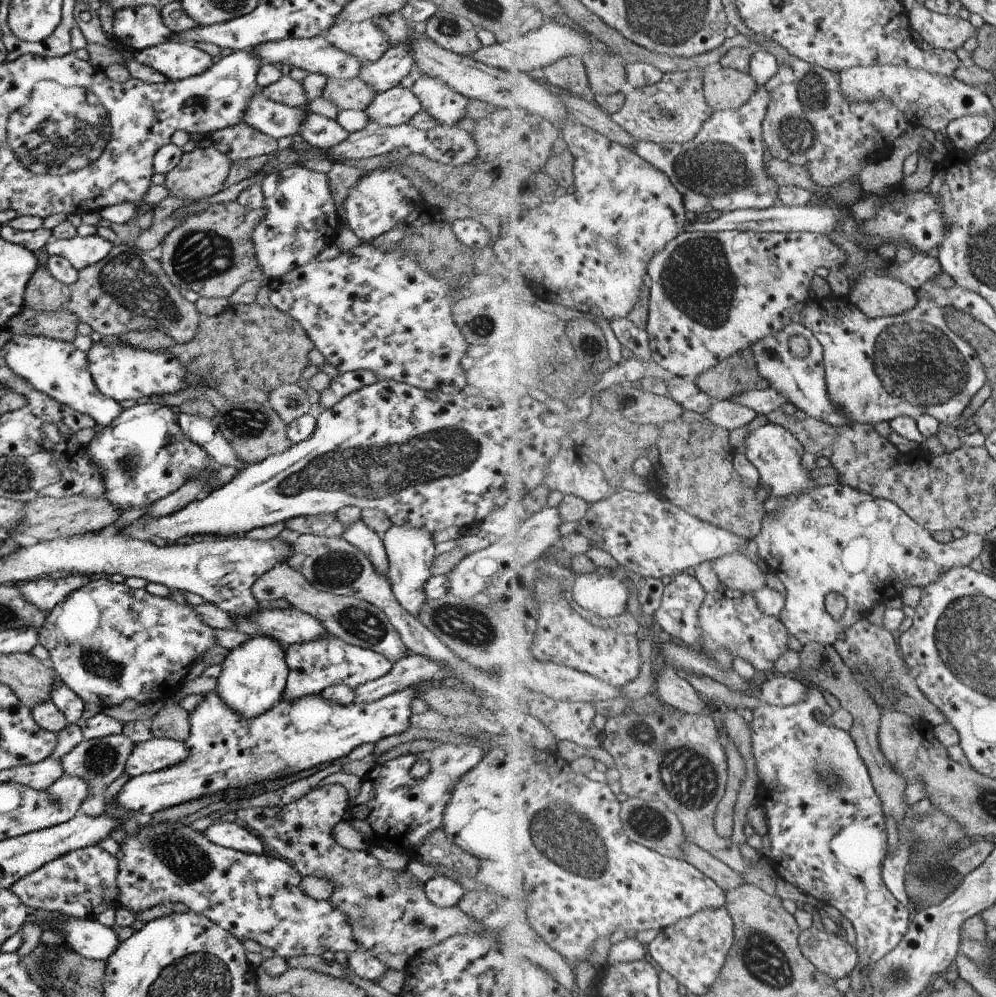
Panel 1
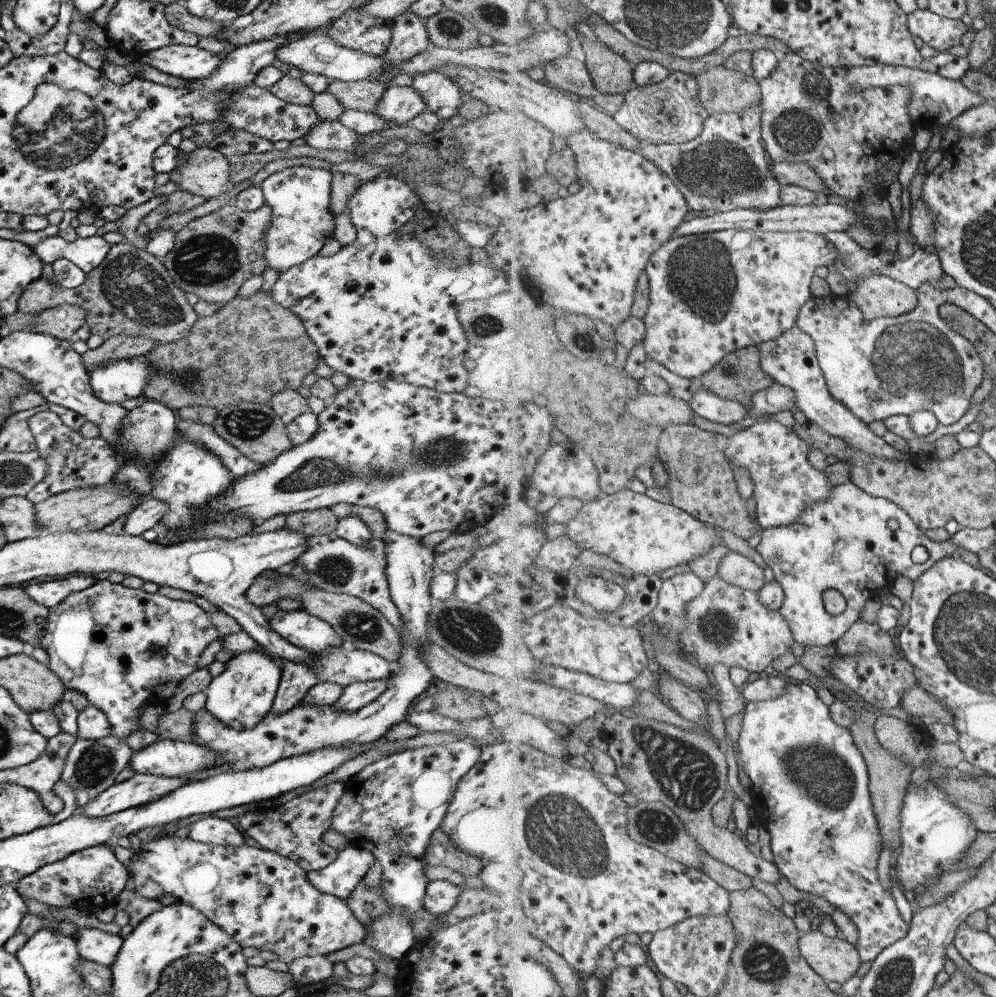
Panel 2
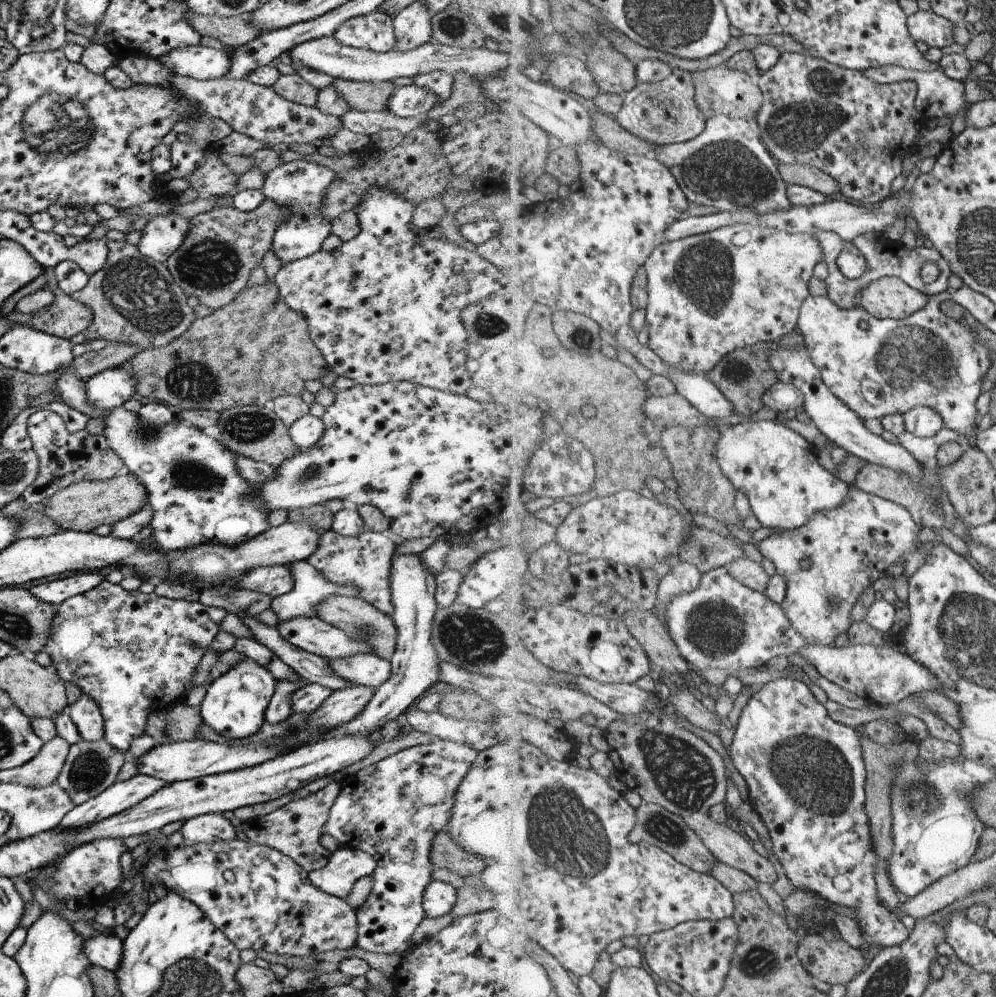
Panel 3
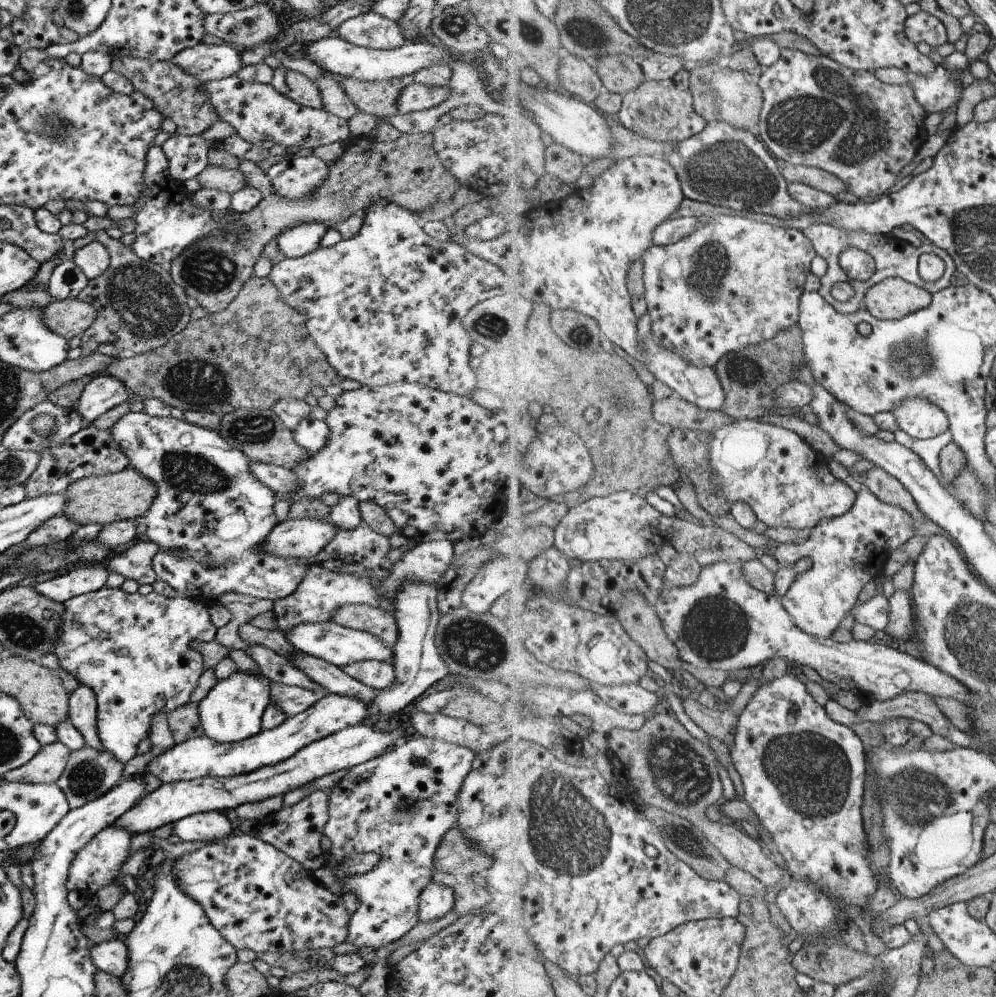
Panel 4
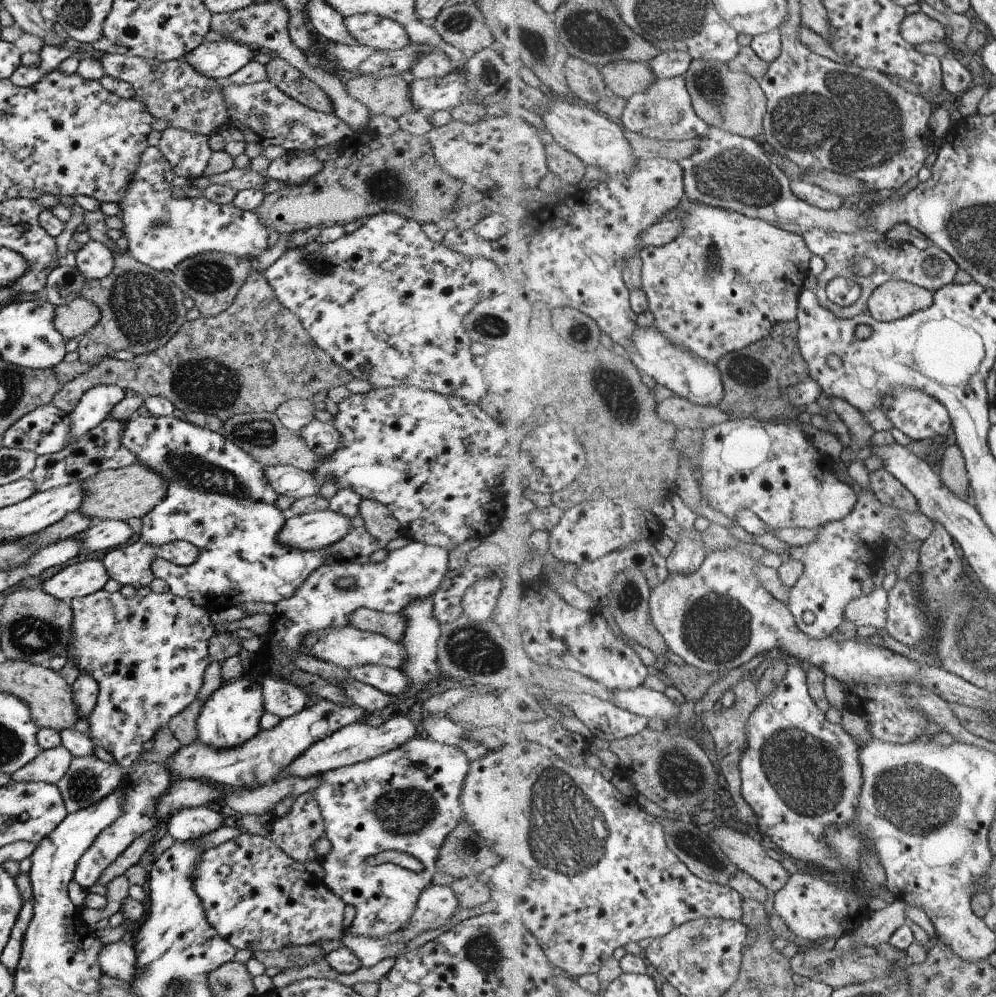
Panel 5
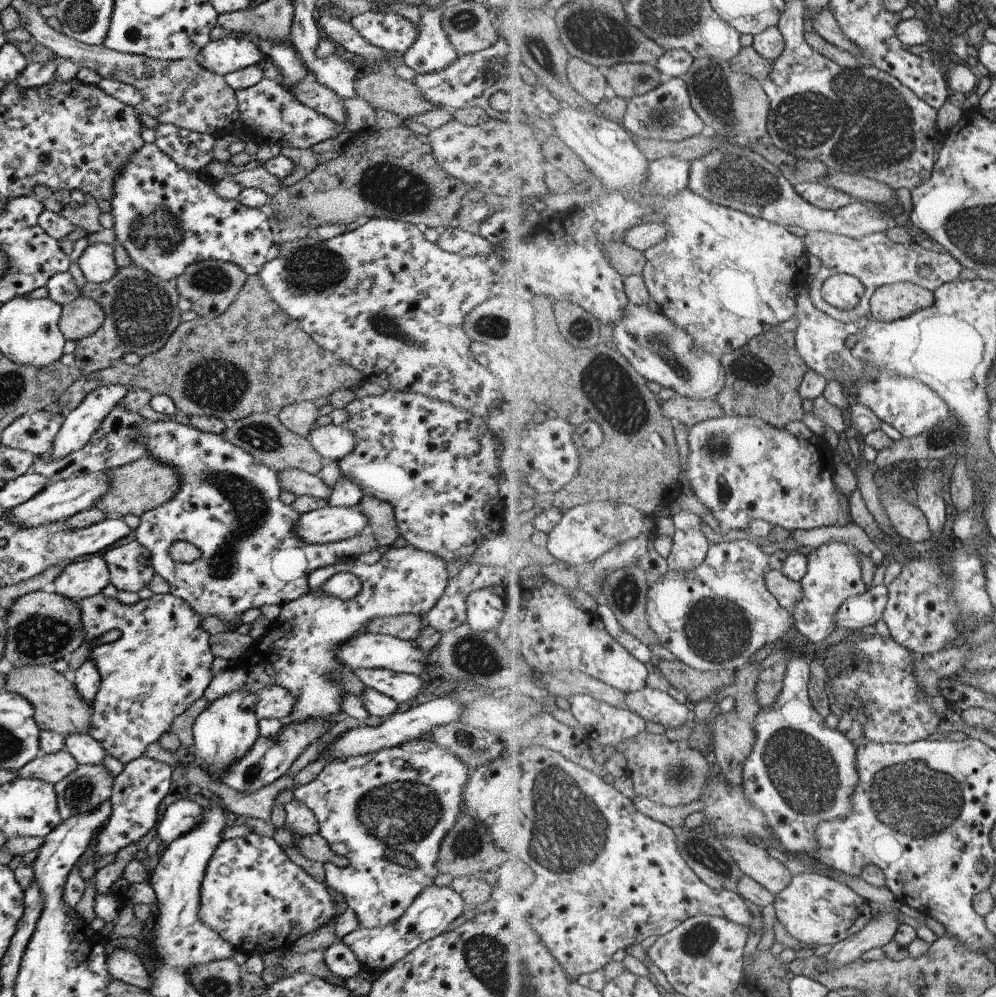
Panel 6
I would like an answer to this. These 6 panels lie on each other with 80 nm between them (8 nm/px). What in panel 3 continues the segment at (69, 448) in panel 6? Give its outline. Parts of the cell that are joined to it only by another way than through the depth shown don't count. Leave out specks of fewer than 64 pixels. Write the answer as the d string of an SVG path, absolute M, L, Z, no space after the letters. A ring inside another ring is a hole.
M125 367L108 368L90 376L84 383L84 391L86 392L89 404L98 409L110 409L119 407L124 400L135 397L136 378L134 374Z

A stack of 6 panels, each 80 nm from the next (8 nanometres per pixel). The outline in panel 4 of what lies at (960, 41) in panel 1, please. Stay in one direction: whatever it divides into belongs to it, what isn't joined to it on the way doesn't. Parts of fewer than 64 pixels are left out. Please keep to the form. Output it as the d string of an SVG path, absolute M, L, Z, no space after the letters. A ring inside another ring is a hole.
M921 10L914 15L909 15L906 20L906 33L917 44L926 42L929 46L934 47L947 42L945 24L939 18Z

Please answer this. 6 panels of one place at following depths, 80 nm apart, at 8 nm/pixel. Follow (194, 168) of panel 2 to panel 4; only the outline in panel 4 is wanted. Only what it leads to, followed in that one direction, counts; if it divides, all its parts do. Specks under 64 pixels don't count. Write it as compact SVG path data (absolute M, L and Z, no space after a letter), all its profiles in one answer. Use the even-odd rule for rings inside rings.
M209 164L196 176L196 179L201 189L213 189L227 194L246 186L246 180L238 170L219 168Z

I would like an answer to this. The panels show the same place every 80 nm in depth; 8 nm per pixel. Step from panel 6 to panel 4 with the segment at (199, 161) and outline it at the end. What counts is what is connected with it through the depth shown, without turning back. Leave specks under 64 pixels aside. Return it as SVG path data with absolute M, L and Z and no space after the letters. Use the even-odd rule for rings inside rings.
M170 135L160 146L167 159L167 172L175 182L182 183L196 176L208 164L211 146L198 135Z

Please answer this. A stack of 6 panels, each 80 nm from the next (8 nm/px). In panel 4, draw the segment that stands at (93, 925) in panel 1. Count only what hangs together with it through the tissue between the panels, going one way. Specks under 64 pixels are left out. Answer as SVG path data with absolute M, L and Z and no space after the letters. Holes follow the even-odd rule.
M116 937L93 944L88 950L88 956L97 971L115 975L117 978L126 969L127 949L125 943Z

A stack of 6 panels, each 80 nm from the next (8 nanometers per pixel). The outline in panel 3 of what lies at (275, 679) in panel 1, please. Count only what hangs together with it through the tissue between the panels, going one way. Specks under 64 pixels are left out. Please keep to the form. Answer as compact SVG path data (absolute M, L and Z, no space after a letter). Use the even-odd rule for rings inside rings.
M254 660L237 662L208 683L205 695L197 707L201 720L228 739L248 737L261 726L264 712L274 691L274 676Z

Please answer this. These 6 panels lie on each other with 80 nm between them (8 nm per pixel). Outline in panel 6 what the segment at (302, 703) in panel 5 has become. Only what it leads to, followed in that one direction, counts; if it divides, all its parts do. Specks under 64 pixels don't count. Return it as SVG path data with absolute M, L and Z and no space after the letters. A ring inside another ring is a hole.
M268 684L256 694L254 713L258 720L274 718L283 721L293 710L295 701L294 696L286 691L285 687Z

